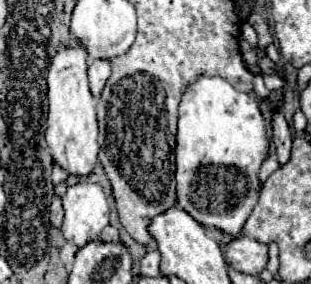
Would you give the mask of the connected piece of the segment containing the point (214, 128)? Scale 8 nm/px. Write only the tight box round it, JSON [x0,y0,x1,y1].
[177,77,267,235]

